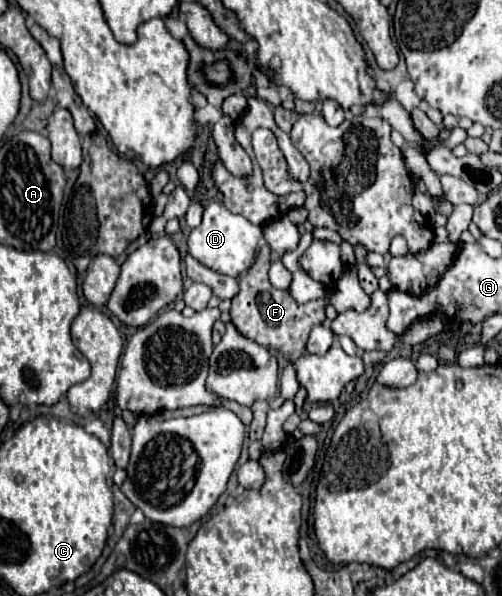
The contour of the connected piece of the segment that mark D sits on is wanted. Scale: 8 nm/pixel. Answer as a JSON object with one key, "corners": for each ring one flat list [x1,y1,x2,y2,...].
{"corners":[[214,201,204,209,202,223,196,229,192,229,192,233,188,237,188,253,216,273,238,277,240,273,248,271,250,265,254,263,256,247,258,247,262,235,264,235,262,227,252,225,242,215,234,215,224,205]]}

